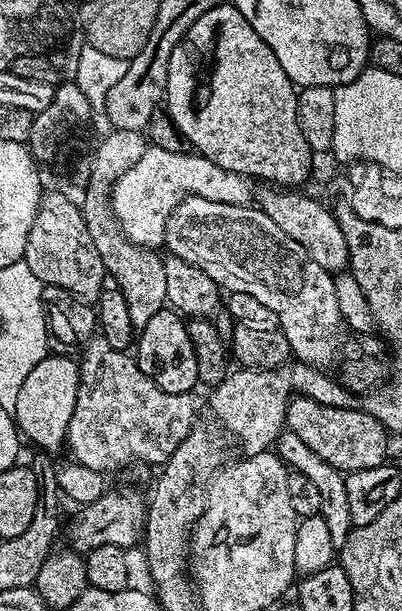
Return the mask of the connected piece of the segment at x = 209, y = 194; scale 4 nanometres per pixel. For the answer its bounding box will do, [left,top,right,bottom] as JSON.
[110,144,253,250]

